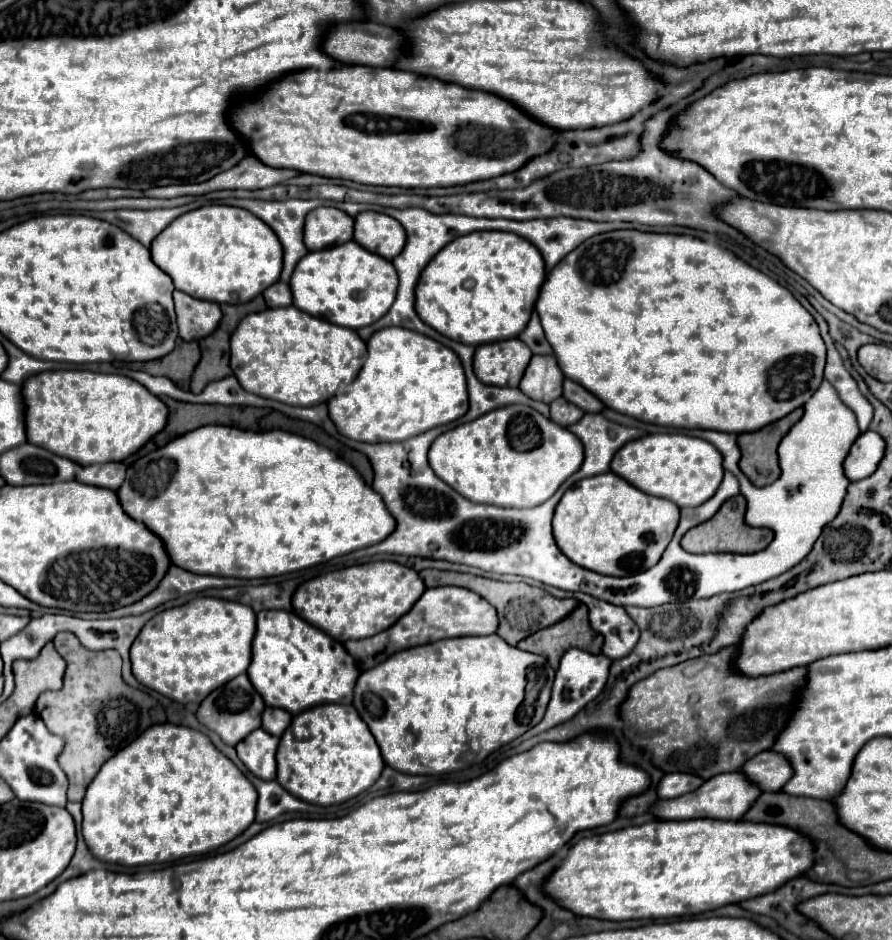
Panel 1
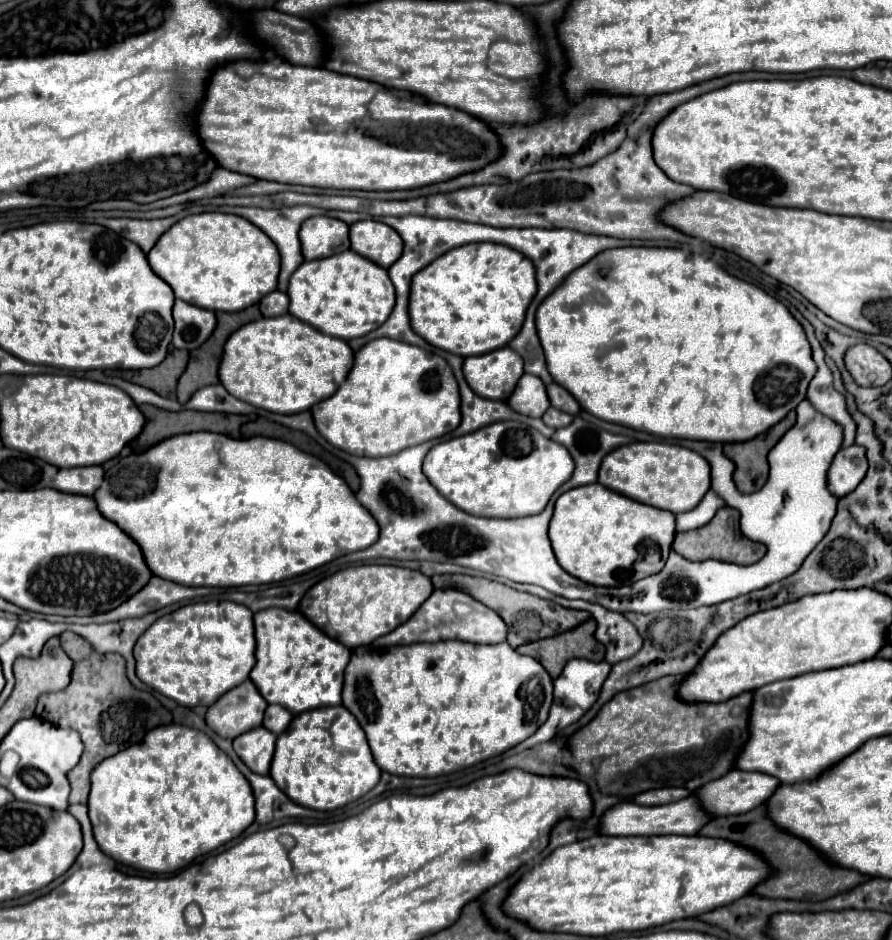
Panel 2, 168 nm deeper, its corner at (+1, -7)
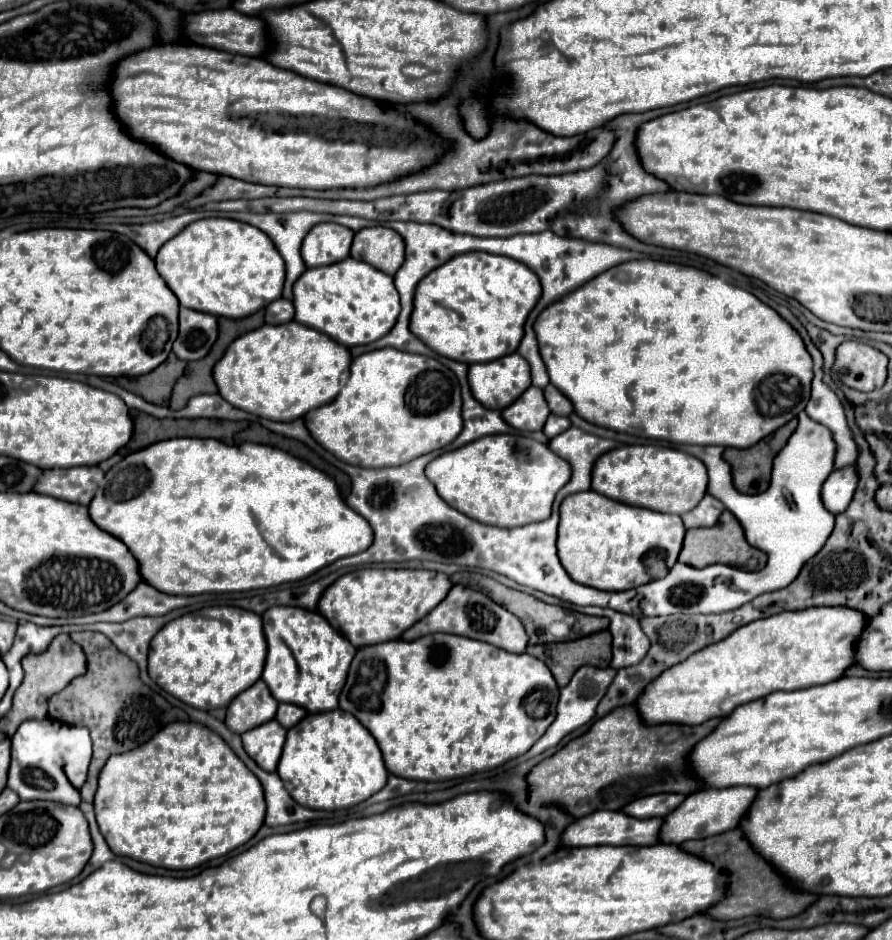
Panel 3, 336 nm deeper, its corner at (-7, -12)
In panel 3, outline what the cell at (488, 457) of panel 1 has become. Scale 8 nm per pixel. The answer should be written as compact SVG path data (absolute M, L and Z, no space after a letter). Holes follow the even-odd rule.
M490 435L476 439L460 449L442 453L426 465L426 477L438 489L438 495L460 513L494 527L522 527L550 517L556 493L570 481L570 465L550 451L548 445L522 435Z

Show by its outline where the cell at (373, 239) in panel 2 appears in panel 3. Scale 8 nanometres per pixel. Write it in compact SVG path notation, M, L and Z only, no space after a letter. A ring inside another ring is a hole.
M388 227L360 229L354 235L350 257L394 275L404 263L404 241Z

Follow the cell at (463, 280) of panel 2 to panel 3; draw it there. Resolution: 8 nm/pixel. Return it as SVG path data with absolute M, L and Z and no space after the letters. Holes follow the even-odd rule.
M472 251L436 267L414 293L410 331L434 353L460 363L484 363L514 353L524 335L524 321L542 295L532 269L510 257Z

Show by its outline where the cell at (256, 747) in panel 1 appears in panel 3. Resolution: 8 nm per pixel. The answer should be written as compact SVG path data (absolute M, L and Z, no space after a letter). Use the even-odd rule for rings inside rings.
M274 719L268 721L268 725L260 725L260 729L250 729L248 733L242 733L246 753L264 771L276 771L284 741L286 741L286 729Z

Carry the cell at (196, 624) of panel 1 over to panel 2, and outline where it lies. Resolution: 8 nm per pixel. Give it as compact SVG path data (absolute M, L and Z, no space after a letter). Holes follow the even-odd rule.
M236 602L186 604L158 618L134 648L136 676L152 690L182 706L210 706L224 692L242 684L254 668L252 612Z

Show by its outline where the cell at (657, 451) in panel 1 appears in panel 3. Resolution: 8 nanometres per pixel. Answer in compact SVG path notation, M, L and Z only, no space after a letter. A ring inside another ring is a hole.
M624 445L600 455L592 469L592 489L614 501L660 513L682 515L692 511L704 497L708 473L700 459L656 445Z

